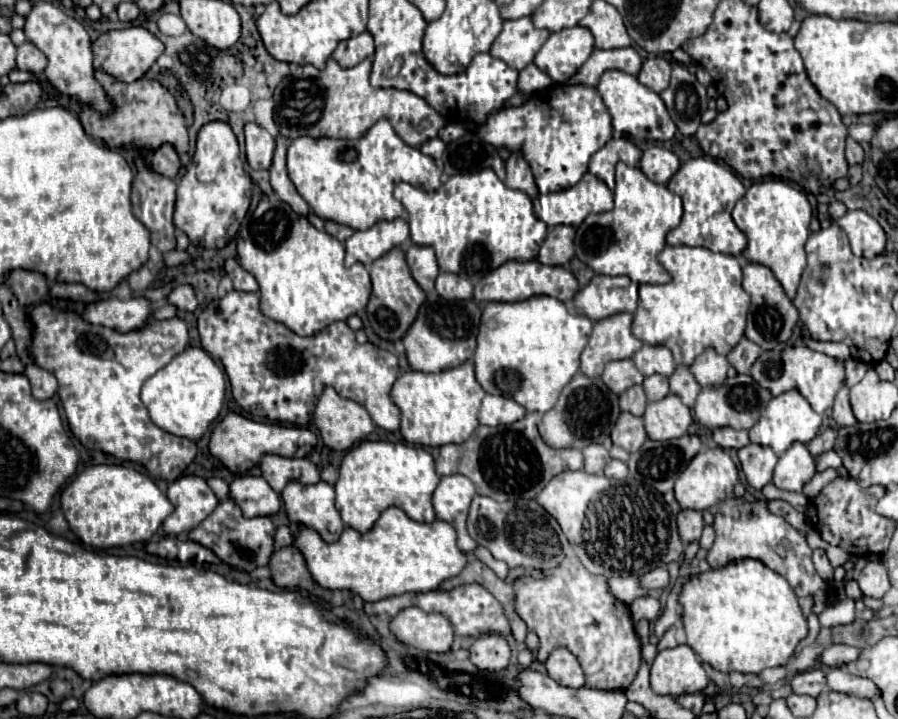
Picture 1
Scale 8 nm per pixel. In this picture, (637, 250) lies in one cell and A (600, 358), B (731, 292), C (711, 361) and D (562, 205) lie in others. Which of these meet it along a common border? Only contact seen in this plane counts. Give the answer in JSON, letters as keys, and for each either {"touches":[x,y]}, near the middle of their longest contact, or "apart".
{"A":"apart","B":{"touches":[663,268]},"C":"apart","D":{"touches":[598,212]}}

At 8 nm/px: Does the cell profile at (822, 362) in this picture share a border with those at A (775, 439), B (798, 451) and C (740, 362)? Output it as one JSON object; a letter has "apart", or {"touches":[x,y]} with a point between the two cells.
{"A":{"touches":[804,397]},"B":"apart","C":{"touches":[754,362]}}

